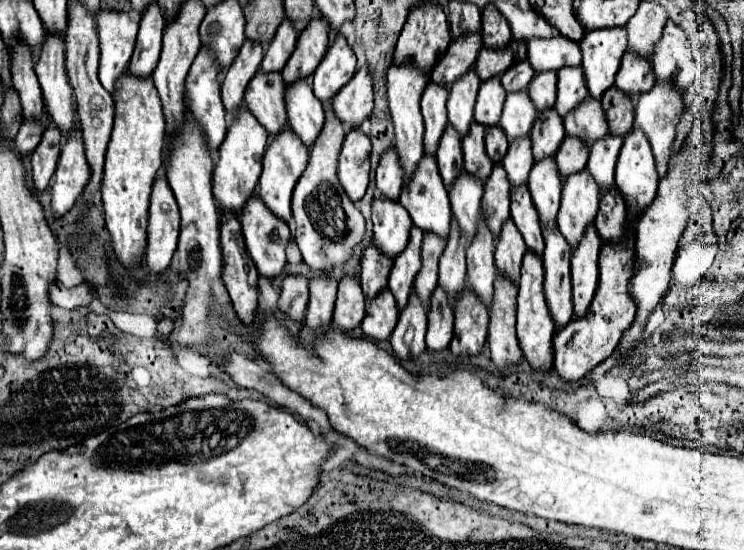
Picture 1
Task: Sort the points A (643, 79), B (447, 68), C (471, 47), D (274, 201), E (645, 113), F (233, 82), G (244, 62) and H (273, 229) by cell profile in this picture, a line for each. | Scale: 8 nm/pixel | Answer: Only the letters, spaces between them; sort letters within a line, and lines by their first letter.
A
B C
D
E
F G
H

